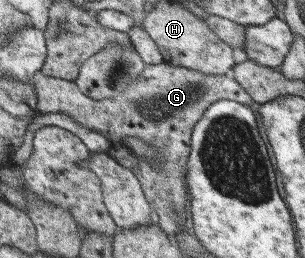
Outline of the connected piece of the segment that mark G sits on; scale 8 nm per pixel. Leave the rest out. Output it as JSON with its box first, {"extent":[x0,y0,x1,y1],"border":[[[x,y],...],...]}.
{"extent":[30,62,252,236],"border":[[[165,62],[147,65],[138,79],[130,82],[130,86],[115,98],[95,100],[81,92],[73,80],[43,76],[39,71],[30,79],[30,84],[36,92],[38,114],[67,113],[74,121],[101,133],[114,145],[122,144],[121,140],[130,136],[152,146],[152,162],[130,151],[139,165],[138,169],[131,172],[137,177],[156,222],[175,236],[183,229],[183,208],[187,208],[187,196],[191,196],[187,188],[187,155],[190,154],[190,136],[195,124],[215,101],[252,103],[250,95],[232,79],[230,73],[205,75]]]}

